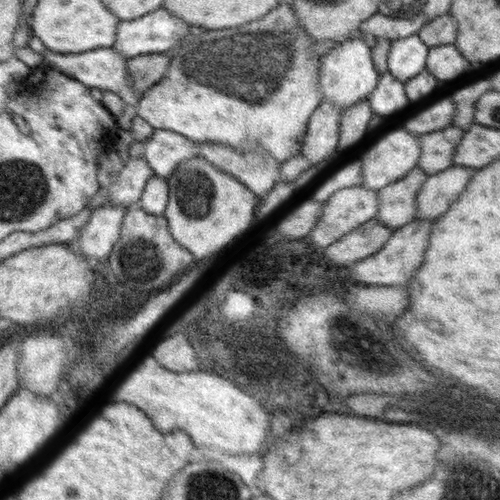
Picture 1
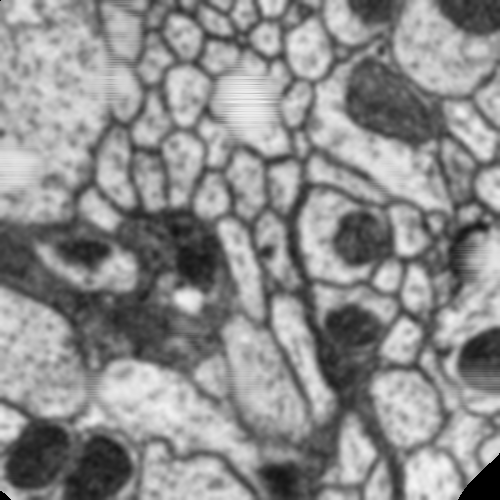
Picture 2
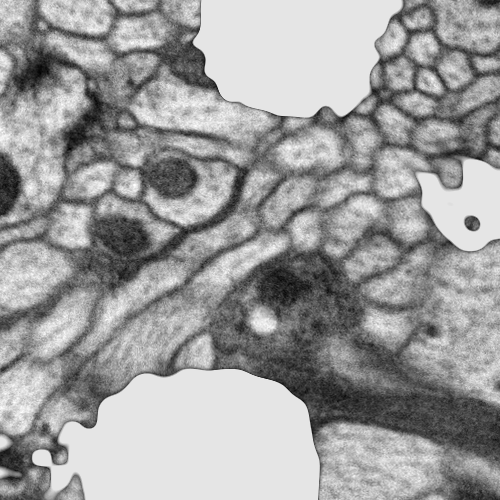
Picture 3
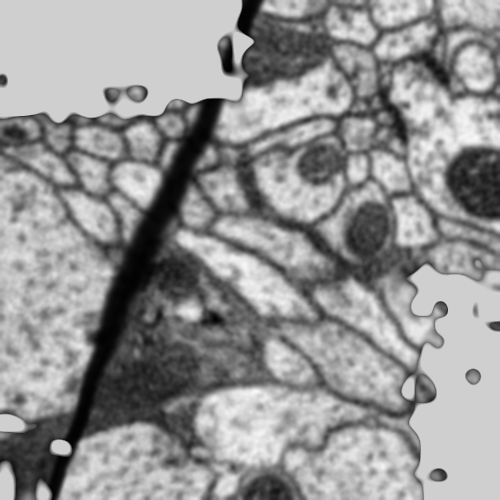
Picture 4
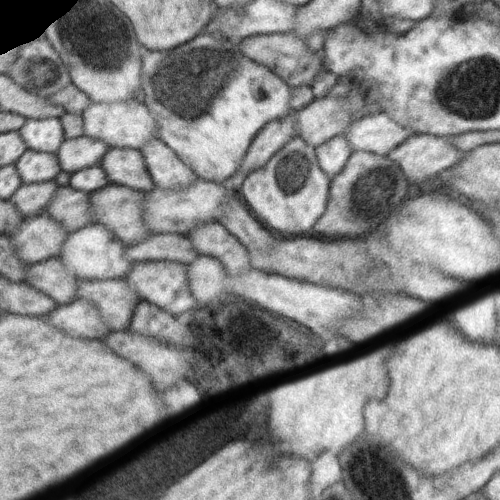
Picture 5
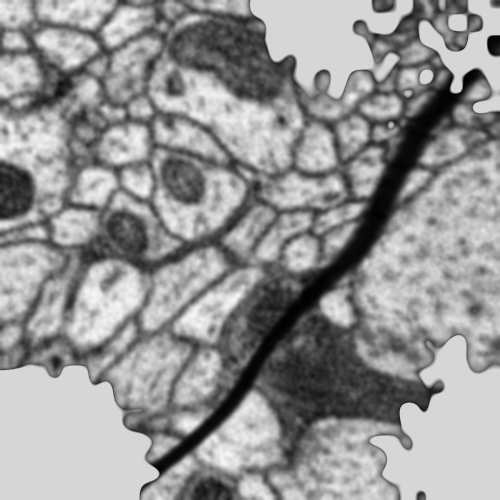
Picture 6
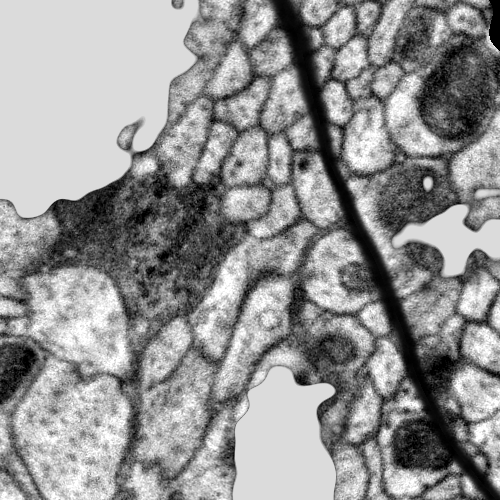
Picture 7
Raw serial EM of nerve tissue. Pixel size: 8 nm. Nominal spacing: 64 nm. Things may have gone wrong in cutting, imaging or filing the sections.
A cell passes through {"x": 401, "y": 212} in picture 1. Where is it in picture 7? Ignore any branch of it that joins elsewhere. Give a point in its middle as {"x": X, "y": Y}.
{"x": 241, "y": 111}

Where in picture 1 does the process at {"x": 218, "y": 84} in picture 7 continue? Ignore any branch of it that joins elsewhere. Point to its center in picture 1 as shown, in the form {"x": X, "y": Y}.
{"x": 439, "y": 190}

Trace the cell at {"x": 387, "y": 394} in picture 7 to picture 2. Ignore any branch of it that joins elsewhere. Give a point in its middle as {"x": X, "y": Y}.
{"x": 417, "y": 298}

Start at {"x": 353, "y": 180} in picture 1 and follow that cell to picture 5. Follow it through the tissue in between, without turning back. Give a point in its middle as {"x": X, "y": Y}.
{"x": 176, "y": 246}

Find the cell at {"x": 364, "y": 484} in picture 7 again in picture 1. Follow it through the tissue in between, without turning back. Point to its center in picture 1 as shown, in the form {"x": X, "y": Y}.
{"x": 38, "y": 284}

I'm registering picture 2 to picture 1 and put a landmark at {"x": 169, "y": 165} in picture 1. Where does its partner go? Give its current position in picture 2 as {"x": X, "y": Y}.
{"x": 396, "y": 239}

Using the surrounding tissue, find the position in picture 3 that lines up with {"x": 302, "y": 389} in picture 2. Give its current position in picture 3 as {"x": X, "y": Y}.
{"x": 130, "y": 311}

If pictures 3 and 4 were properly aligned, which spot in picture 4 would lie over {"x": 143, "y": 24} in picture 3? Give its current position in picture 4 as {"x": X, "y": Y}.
{"x": 343, "y": 15}

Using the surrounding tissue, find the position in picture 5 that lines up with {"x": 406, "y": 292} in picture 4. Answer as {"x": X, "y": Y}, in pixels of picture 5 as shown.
{"x": 441, "y": 219}

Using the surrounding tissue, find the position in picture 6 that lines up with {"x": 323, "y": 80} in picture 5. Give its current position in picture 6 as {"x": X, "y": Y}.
{"x": 112, "y": 106}

